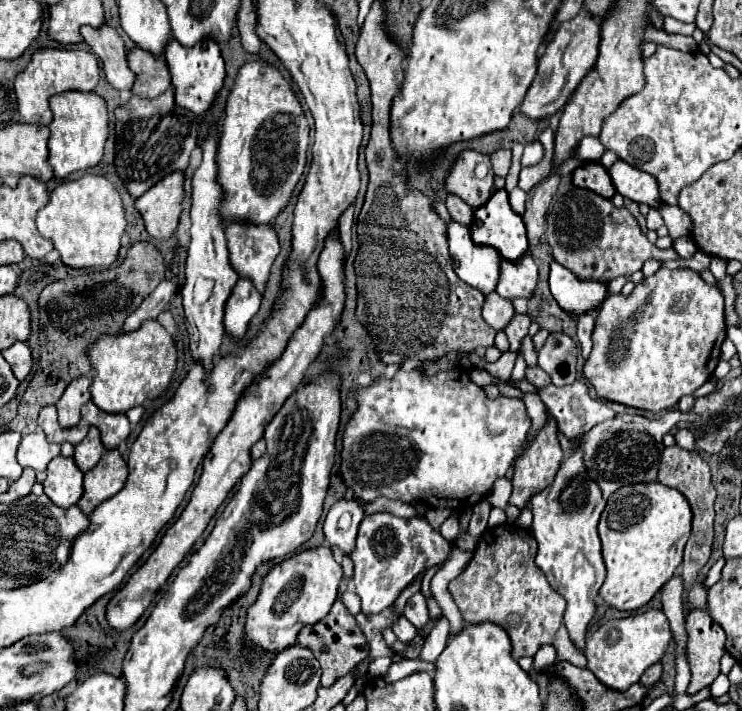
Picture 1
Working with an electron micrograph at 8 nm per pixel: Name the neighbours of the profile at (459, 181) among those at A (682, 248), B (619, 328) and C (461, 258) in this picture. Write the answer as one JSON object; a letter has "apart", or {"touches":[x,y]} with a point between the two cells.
{"A":"apart","B":"apart","C":"apart"}

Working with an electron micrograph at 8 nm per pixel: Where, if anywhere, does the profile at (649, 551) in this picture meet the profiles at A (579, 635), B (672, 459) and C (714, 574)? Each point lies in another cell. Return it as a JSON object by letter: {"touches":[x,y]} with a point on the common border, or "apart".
{"A":{"touches":[601,548]},"B":{"touches":[691,514]},"C":"apart"}

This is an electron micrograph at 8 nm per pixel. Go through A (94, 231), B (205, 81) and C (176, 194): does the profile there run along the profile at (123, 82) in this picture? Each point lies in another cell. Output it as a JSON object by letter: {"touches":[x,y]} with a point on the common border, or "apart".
{"A":"apart","B":"apart","C":"apart"}

